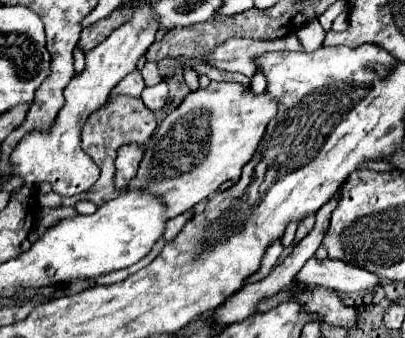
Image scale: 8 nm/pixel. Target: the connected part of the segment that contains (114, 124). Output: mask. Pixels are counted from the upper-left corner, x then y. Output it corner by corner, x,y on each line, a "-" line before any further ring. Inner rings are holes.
112,94
96,112
90,114
90,118
86,120
86,124
84,124
84,128
82,128
82,148
84,148
84,152
88,152
88,156
90,156
90,158
98,164
98,168
102,170
98,182
96,182
90,190
86,190
86,192
82,192
82,194
76,194
76,196
70,196
70,198
60,196
60,194
56,194
56,192
48,192
48,194
44,194
44,196
38,198
38,204
54,208
54,206
74,206
74,204
80,202
80,200
90,200
90,202
94,202
96,206
102,206
104,202
118,197
120,191
118,191
114,185
114,160
116,159
118,148
124,146
124,144
132,144
132,142
144,144
144,142
154,134
156,126
158,126
158,122
156,122
154,114
142,104
140,98
122,96
122,94

